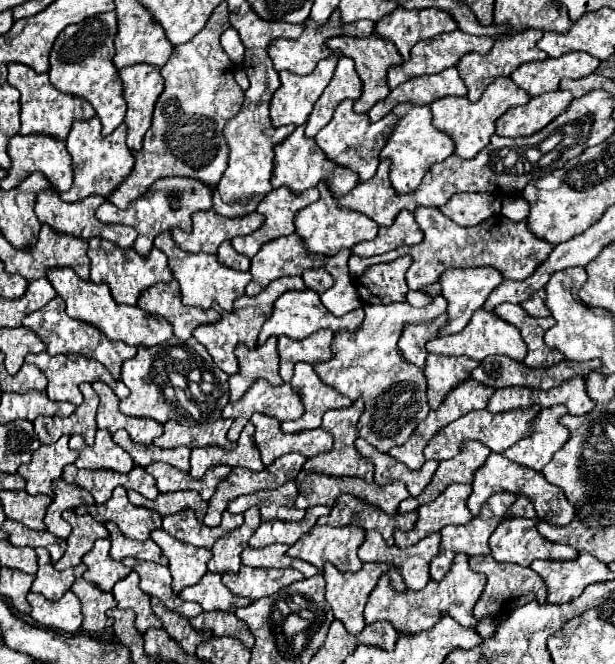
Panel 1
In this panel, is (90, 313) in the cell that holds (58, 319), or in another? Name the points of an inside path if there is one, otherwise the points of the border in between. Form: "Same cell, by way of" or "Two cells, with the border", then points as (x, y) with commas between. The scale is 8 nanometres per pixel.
Two cells, with the border (61, 299), (65, 302), (66, 312), (69, 317), (90, 323), (101, 330)

